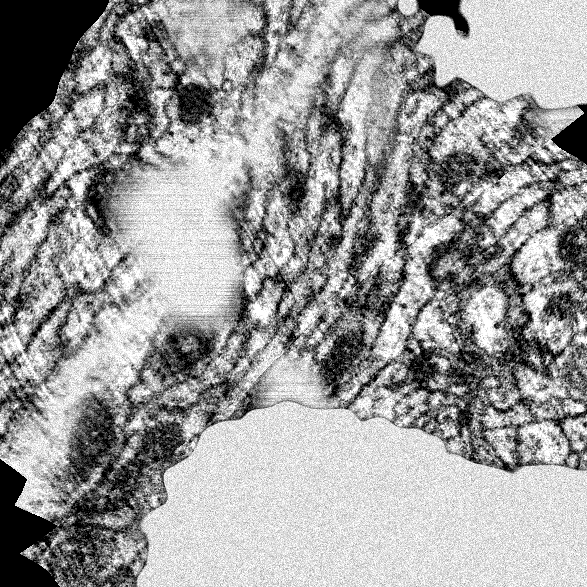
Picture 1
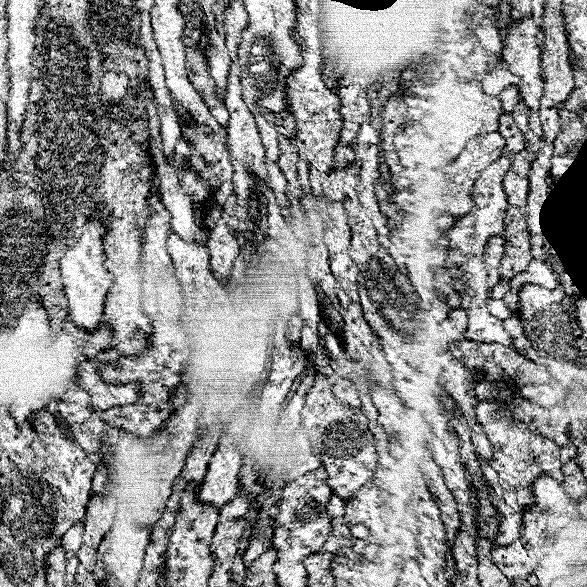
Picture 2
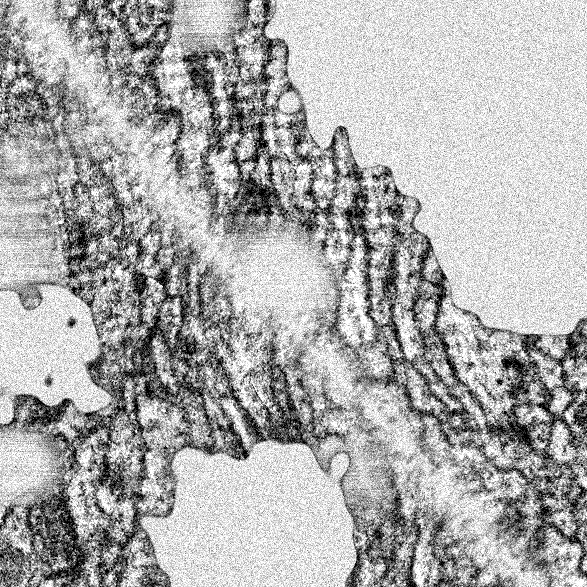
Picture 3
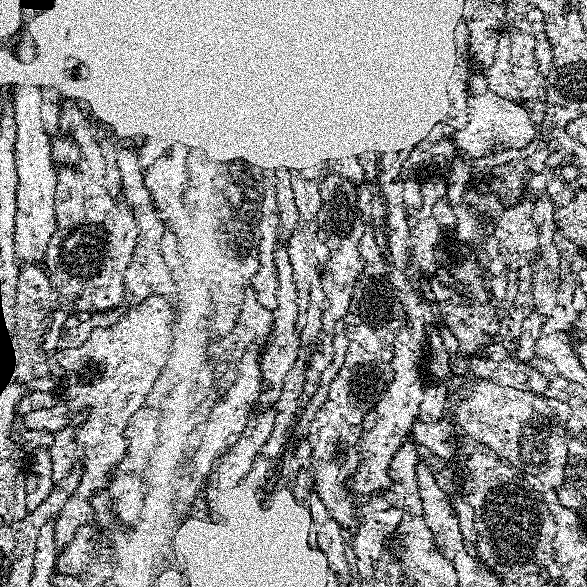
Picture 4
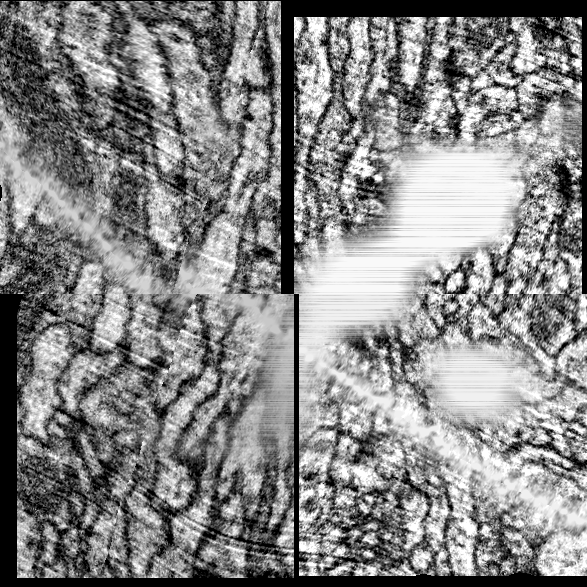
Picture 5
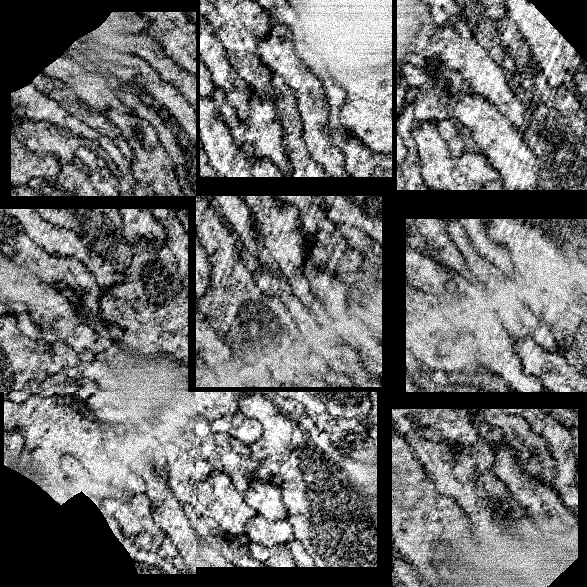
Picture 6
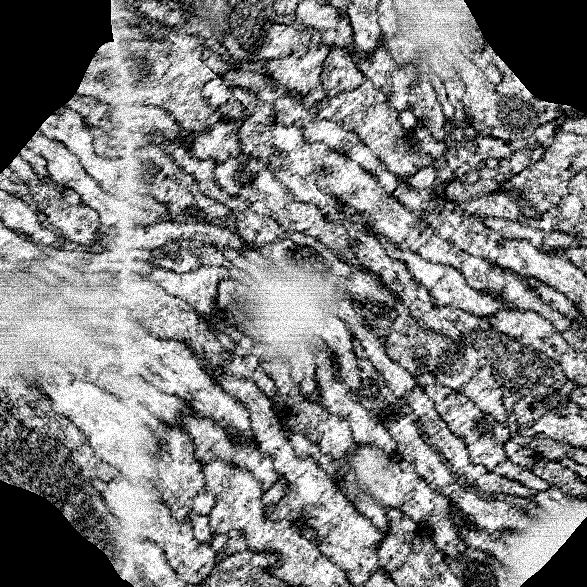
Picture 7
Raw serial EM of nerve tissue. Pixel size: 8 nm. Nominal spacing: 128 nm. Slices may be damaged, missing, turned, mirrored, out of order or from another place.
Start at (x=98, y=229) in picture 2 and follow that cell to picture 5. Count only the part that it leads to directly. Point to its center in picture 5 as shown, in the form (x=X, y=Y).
(x=110, y=323)

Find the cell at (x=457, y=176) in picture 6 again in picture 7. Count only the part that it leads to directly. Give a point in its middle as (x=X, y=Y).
(x=179, y=477)

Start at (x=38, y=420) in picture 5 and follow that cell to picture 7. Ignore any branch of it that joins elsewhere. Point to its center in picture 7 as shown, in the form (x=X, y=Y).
(x=146, y=515)

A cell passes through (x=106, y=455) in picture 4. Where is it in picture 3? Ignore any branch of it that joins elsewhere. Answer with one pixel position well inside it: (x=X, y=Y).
(x=485, y=345)

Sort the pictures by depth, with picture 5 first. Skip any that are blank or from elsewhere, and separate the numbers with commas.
5, 2, 7, 6, 4, 1, 3

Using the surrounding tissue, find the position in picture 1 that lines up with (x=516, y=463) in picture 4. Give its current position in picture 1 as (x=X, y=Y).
(x=555, y=284)

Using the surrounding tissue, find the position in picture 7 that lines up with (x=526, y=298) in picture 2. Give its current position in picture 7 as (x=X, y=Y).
(x=479, y=107)

